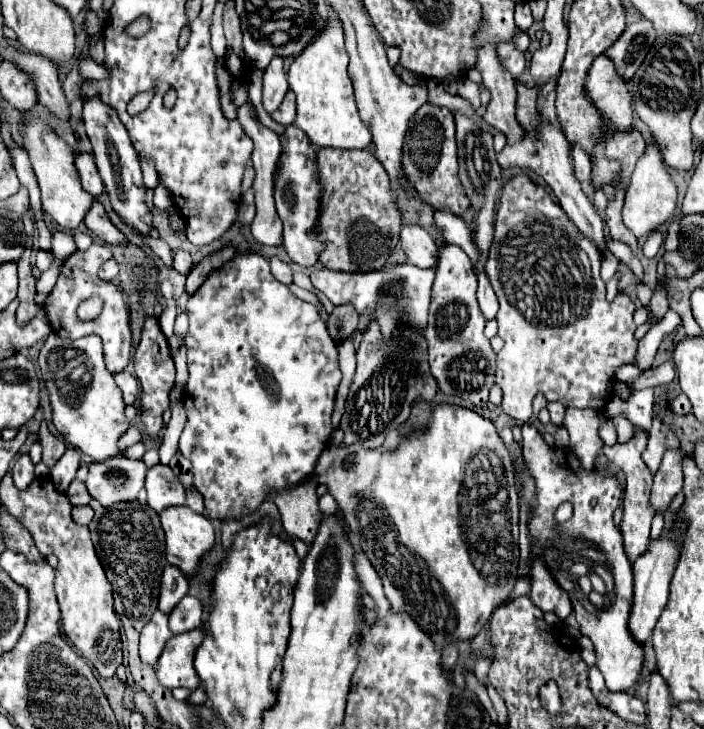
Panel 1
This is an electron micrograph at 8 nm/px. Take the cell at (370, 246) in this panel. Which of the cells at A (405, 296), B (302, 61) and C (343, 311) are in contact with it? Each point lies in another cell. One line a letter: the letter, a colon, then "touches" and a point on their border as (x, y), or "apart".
A: touches (352, 272)
B: touches (342, 147)
C: apart

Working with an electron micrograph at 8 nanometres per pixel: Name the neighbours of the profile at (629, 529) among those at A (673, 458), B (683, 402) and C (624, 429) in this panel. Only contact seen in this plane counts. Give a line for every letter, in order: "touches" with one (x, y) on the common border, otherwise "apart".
A: touches (650, 494)
B: apart
C: touches (630, 438)

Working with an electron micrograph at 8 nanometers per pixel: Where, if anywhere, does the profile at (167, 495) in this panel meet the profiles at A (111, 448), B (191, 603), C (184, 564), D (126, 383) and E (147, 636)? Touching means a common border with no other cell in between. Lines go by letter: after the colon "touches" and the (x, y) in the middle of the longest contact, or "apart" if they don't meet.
A: apart
B: apart
C: touches (170, 506)
D: apart
E: apart

